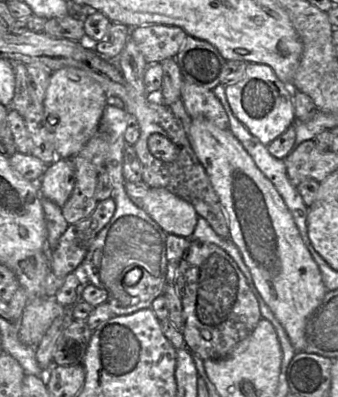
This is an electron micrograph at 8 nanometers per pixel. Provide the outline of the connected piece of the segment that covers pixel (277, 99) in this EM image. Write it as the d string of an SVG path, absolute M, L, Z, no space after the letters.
M248 62L238 81L231 81L225 86L226 97L234 115L265 146L294 123L293 95L296 90L293 84L283 83L269 65L252 62Z

